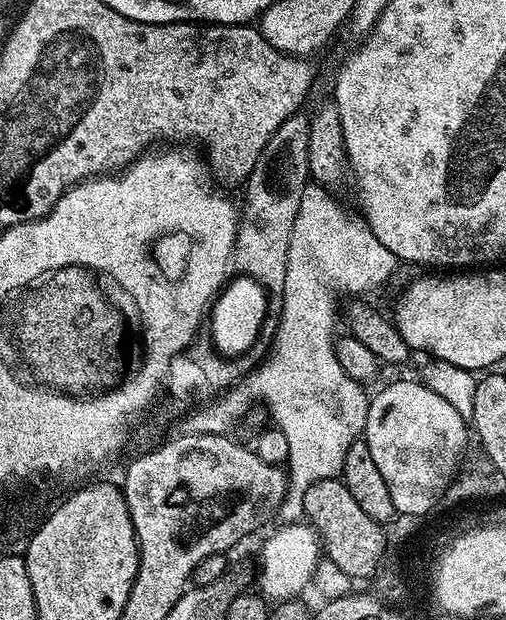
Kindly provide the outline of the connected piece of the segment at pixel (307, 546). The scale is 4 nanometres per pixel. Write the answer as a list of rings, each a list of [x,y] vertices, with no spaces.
[[[309,522],[287,523],[279,528],[275,535],[267,537],[258,555],[258,567],[262,572],[258,575],[257,590],[267,601],[294,601],[306,586],[314,583],[314,574],[323,558],[324,548],[318,532]]]

